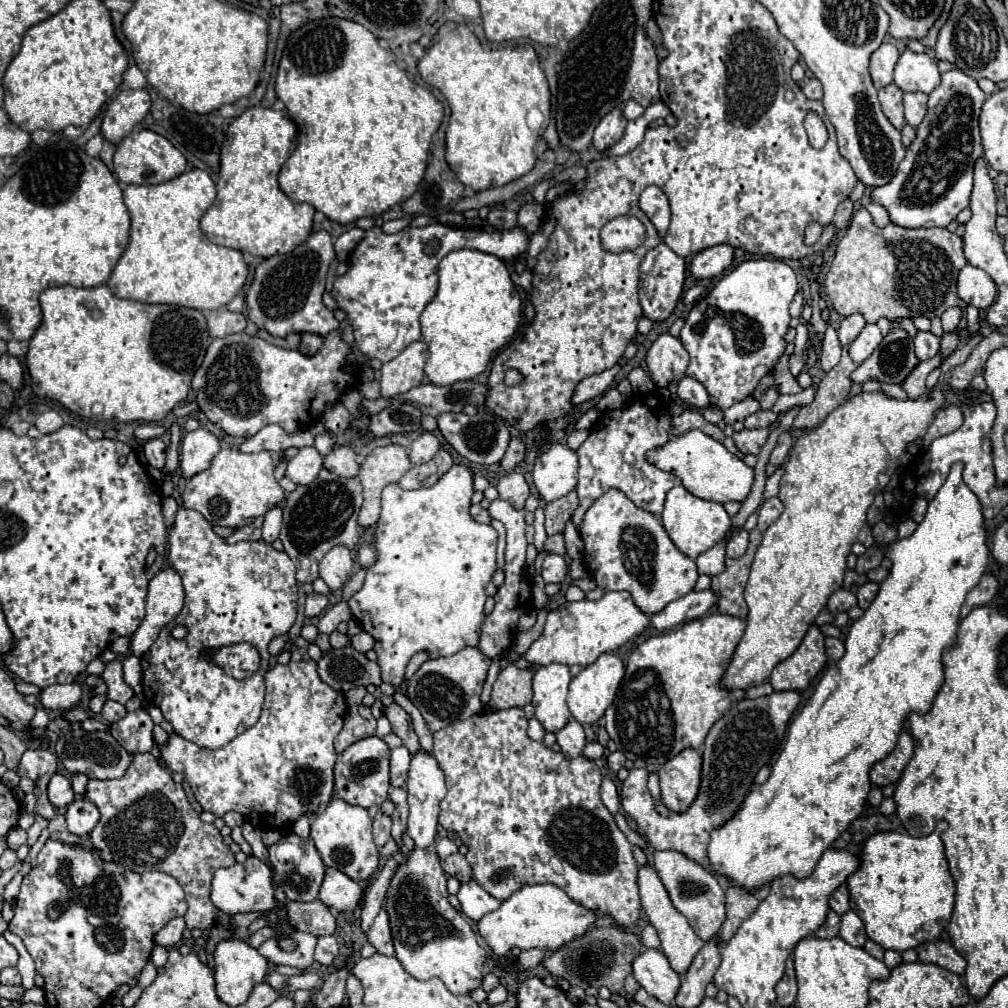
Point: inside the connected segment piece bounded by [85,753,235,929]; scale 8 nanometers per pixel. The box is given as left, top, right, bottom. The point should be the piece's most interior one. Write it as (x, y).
(146, 823)

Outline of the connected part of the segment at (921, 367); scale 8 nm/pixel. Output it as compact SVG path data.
M941 355L933 357L931 361L923 361L923 363L919 363L919 365L913 369L911 377L907 377L907 381L903 383L903 389L905 389L905 393L909 395L909 399L917 399L917 397L921 397L921 395L927 391L925 379L927 379L927 375L929 375L935 367L939 367L939 363L941 363Z

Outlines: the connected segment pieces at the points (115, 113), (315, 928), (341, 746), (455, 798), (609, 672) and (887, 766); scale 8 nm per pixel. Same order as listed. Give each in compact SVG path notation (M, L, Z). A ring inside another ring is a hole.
M121 89L107 105L101 133L107 141L119 143L123 137L127 137L133 127L145 119L145 115L151 109L151 97L145 89L131 91Z
M319 899L311 901L311 903L289 901L287 909L289 909L289 921L297 931L305 931L315 937L333 935L335 917L329 911L329 907L323 905Z
M365 705L351 707L345 715L345 725L335 737L335 751L343 753L351 743L375 735L375 717L371 715L371 709Z
M505 709L499 713L479 713L473 715L467 721L449 725L447 729L439 729L433 735L433 757L439 761L439 767L445 773L445 783L447 783L447 795L441 801L441 815L439 815L439 823L445 829L455 831L463 845L469 849L465 859L469 861L471 869L473 869L473 879L495 899L505 901L509 899L517 889L521 889L527 883L555 883L559 885L575 903L585 905L587 909L595 909L599 913L609 913L619 925L631 927L637 923L639 917L639 887L637 887L637 863L631 855L631 843L627 841L627 837L619 831L613 815L607 811L607 807L603 805L601 797L599 797L599 785L601 785L601 771L599 767L585 759L585 757L575 757L571 761L567 761L561 753L551 751L549 747L545 747L545 743L535 743L527 737L527 717L523 713L523 709Z
M603 653L595 663L587 665L577 677L573 677L573 681L569 685L567 705L569 705L571 715L579 723L595 725L603 717L603 713L607 711L607 707L613 703L623 675L625 675L625 665L623 665L623 661L615 653Z
M901 731L897 747L883 761L877 761L871 767L871 773L869 773L871 775L871 783L875 783L879 787L889 785L889 783L897 783L897 779L903 773L903 767L913 757L913 749L915 749L913 737L907 731Z

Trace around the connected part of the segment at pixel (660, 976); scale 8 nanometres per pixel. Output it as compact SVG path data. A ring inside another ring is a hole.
M647 949L633 961L633 975L639 985L657 1001L671 1005L677 991L681 977L671 969L669 959L657 951Z

